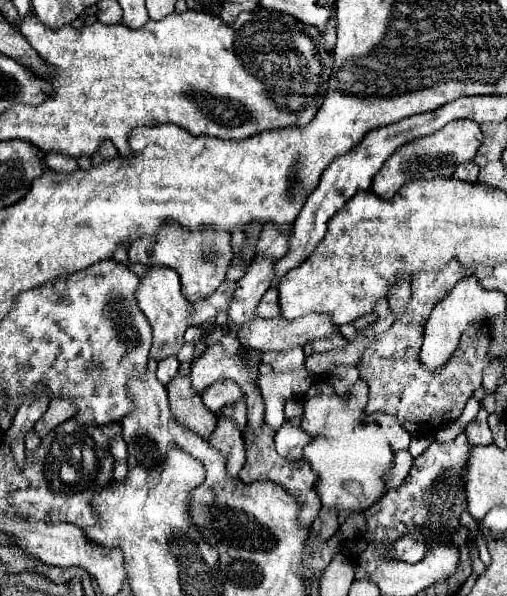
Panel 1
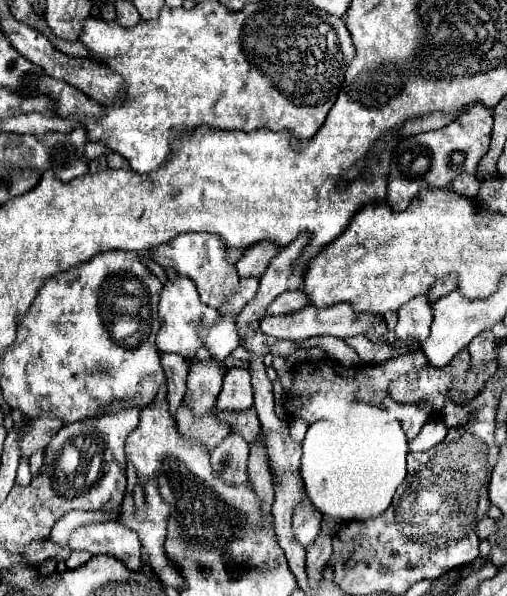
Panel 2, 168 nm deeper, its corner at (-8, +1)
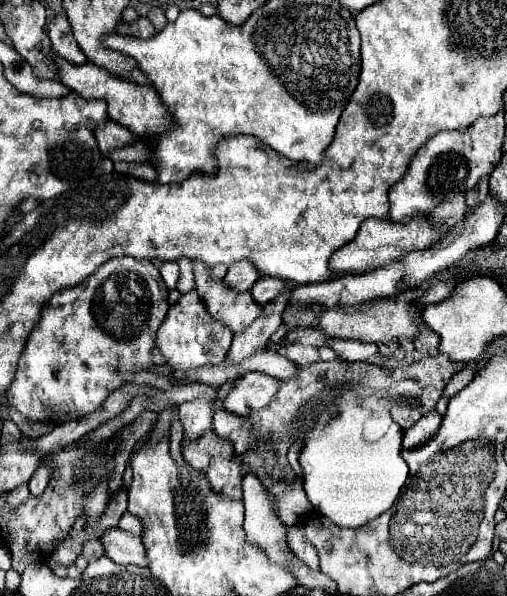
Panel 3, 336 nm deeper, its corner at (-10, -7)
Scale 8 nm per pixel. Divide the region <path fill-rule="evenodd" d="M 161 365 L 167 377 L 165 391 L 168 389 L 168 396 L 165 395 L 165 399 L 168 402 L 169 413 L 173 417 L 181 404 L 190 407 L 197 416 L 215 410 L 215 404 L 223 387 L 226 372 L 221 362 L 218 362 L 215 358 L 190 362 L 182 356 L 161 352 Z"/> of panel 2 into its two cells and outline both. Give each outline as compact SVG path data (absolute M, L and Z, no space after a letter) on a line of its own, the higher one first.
M161 352L161 365L167 377L165 391L168 389L168 396L165 395L165 399L168 402L169 413L174 417L183 404L191 362L182 356Z
M215 358L191 362L183 404L190 407L197 416L215 410L225 372L223 364Z

